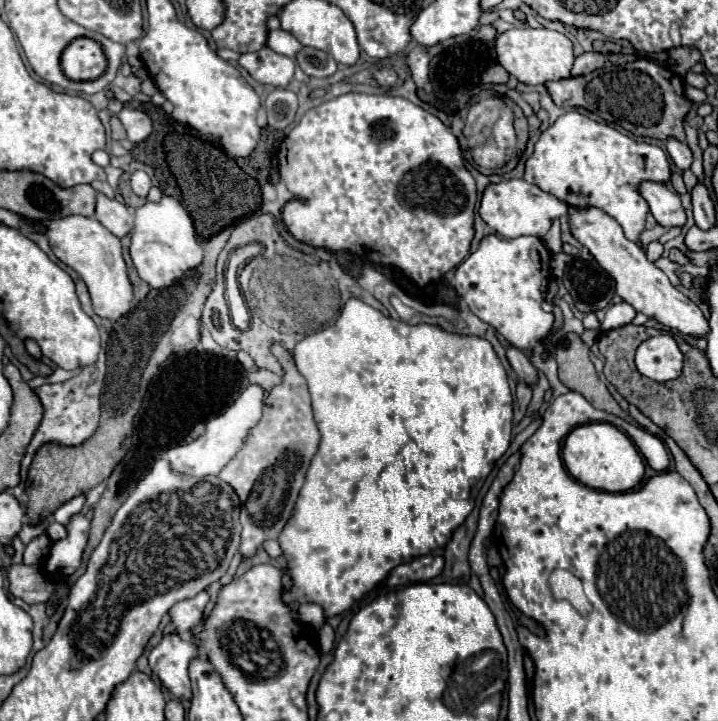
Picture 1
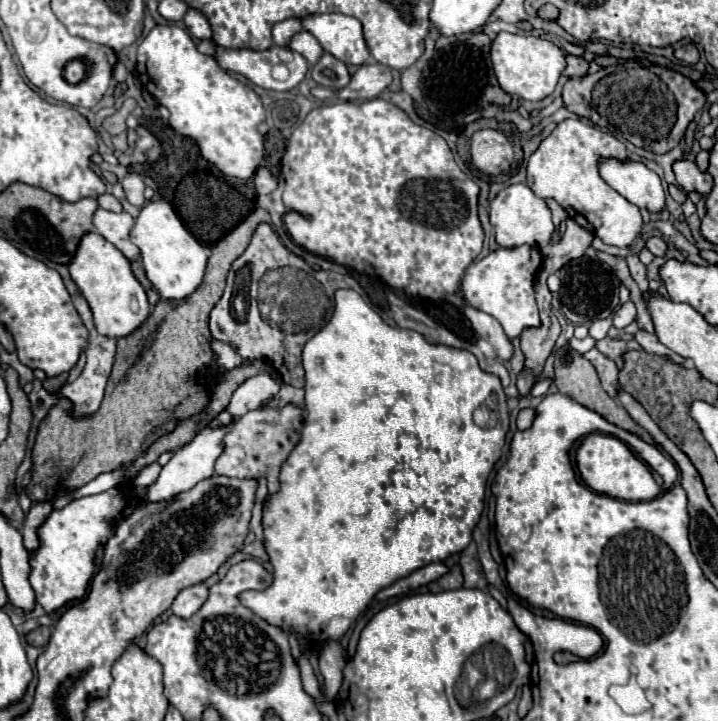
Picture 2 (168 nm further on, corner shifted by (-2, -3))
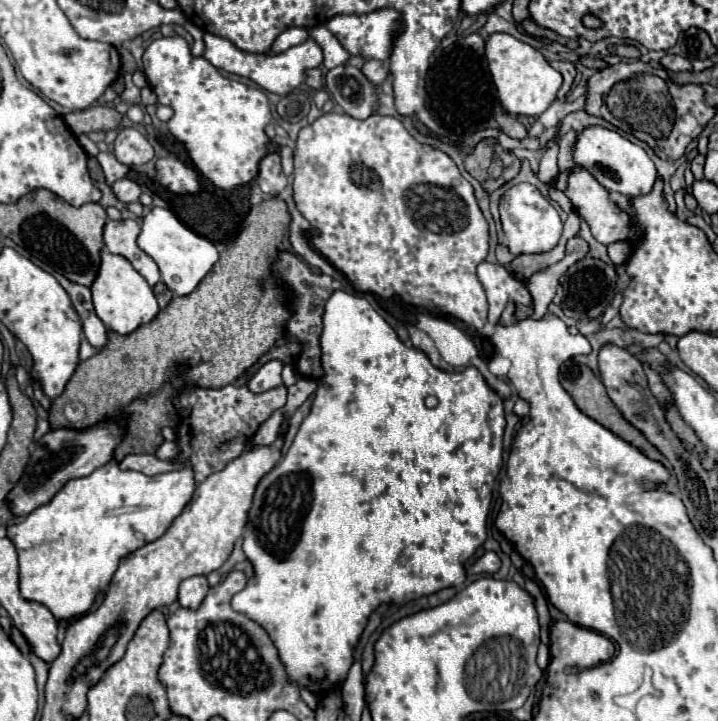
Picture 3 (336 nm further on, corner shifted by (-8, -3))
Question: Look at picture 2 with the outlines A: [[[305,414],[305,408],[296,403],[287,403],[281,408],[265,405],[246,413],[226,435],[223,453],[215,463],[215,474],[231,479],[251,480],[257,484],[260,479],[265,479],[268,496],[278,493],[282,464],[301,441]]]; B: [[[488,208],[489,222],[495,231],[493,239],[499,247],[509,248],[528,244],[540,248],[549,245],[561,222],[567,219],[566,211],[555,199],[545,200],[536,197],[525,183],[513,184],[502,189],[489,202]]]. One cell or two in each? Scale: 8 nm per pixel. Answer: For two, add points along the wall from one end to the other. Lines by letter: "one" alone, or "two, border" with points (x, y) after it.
A: one
B: two, border (546, 200), (545, 202), (550, 209), (552, 224), (556, 229)

